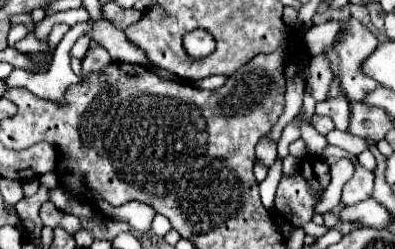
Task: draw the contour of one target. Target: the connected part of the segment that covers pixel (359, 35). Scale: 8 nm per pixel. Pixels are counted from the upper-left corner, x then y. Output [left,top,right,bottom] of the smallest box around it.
[326,18,378,102]

